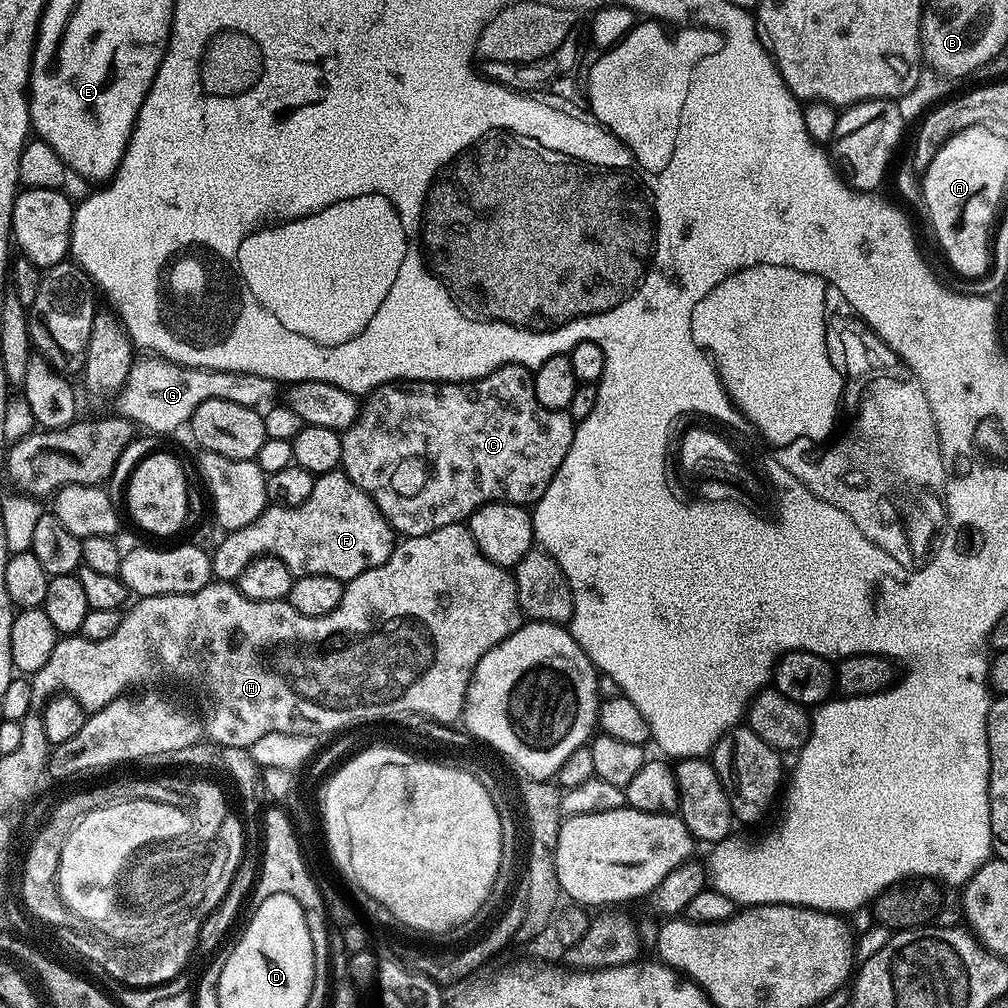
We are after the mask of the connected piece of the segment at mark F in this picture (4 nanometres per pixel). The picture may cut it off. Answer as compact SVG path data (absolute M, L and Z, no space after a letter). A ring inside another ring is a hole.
M342 470L327 472L316 477L314 490L310 490L310 498L302 502L302 506L278 506L273 504L264 509L264 513L250 526L242 526L238 530L227 533L225 540L211 553L212 575L220 582L236 582L240 572L260 556L273 556L283 562L292 571L293 577L322 574L342 581L358 578L366 570L374 566L382 566L386 558L396 549L397 541L388 520L380 513L378 506L364 493Z

